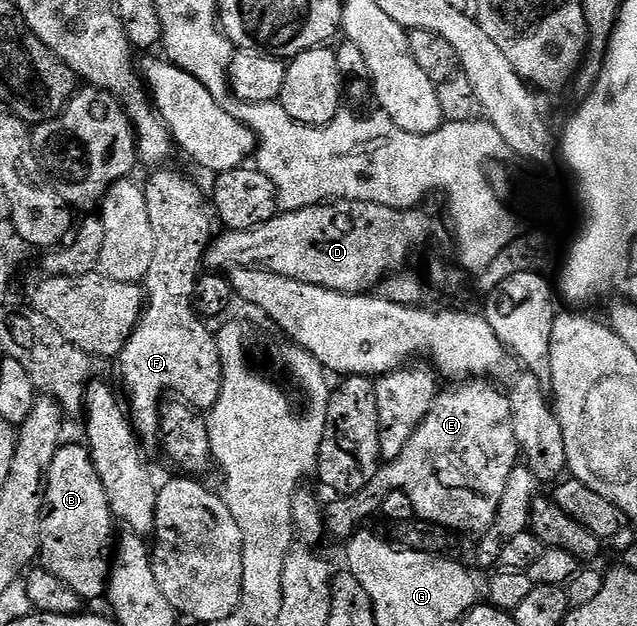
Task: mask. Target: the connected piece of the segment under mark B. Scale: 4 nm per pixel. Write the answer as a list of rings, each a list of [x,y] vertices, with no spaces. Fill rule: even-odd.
[[[76,443],[69,445],[62,445],[58,449],[58,453],[54,453],[54,461],[48,470],[48,477],[44,485],[44,514],[40,517],[40,554],[38,556],[39,562],[42,564],[43,570],[54,573],[54,577],[58,577],[58,581],[66,581],[66,585],[70,585],[70,589],[74,589],[74,593],[78,593],[78,597],[82,601],[88,599],[105,598],[108,590],[108,573],[110,570],[110,552],[114,547],[114,535],[112,539],[112,523],[114,524],[114,516],[108,498],[106,497],[106,489],[102,489],[102,480],[98,478],[98,469],[94,469],[94,461],[92,460],[92,452],[88,450],[87,446]]]

